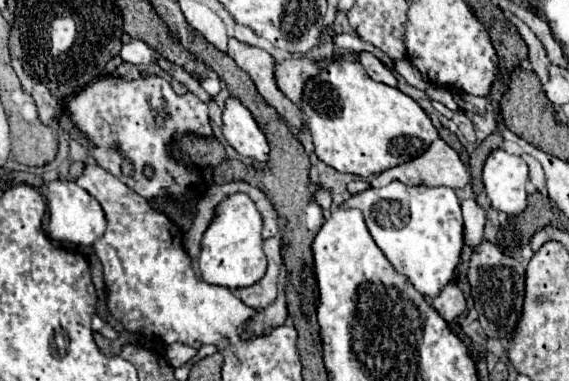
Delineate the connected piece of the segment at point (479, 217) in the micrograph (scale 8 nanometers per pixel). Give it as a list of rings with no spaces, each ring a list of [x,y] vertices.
[[[465,200],[461,202],[463,208],[463,220],[465,220],[465,240],[467,246],[475,252],[477,246],[485,240],[485,222],[487,222],[487,210],[475,202],[475,200]]]

